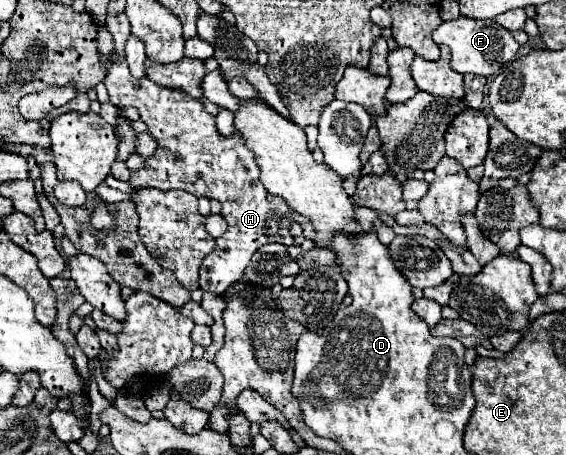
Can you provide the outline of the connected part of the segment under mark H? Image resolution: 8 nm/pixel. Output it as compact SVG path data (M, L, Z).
M111 60L111 68L103 82L109 90L109 100L119 108L135 106L151 136L159 142L157 156L147 158L147 166L135 172L129 182L135 188L151 186L159 190L185 190L197 198L215 198L223 206L221 216L227 220L229 228L215 240L215 250L201 262L199 286L203 290L223 294L233 282L239 282L251 262L251 256L261 246L269 242L283 242L287 246L293 244L293 236L289 234L293 210L283 198L265 190L259 180L259 168L253 160L253 152L249 152L237 132L223 136L215 126L215 116L209 114L199 100L159 86L149 78L133 78L125 62L117 64Z

